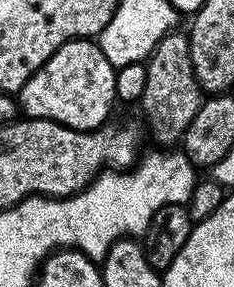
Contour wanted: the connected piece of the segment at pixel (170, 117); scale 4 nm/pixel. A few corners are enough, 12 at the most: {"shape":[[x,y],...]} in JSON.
{"shape":[[174,29],[145,63],[139,108],[173,149],[203,92],[188,34]]}

